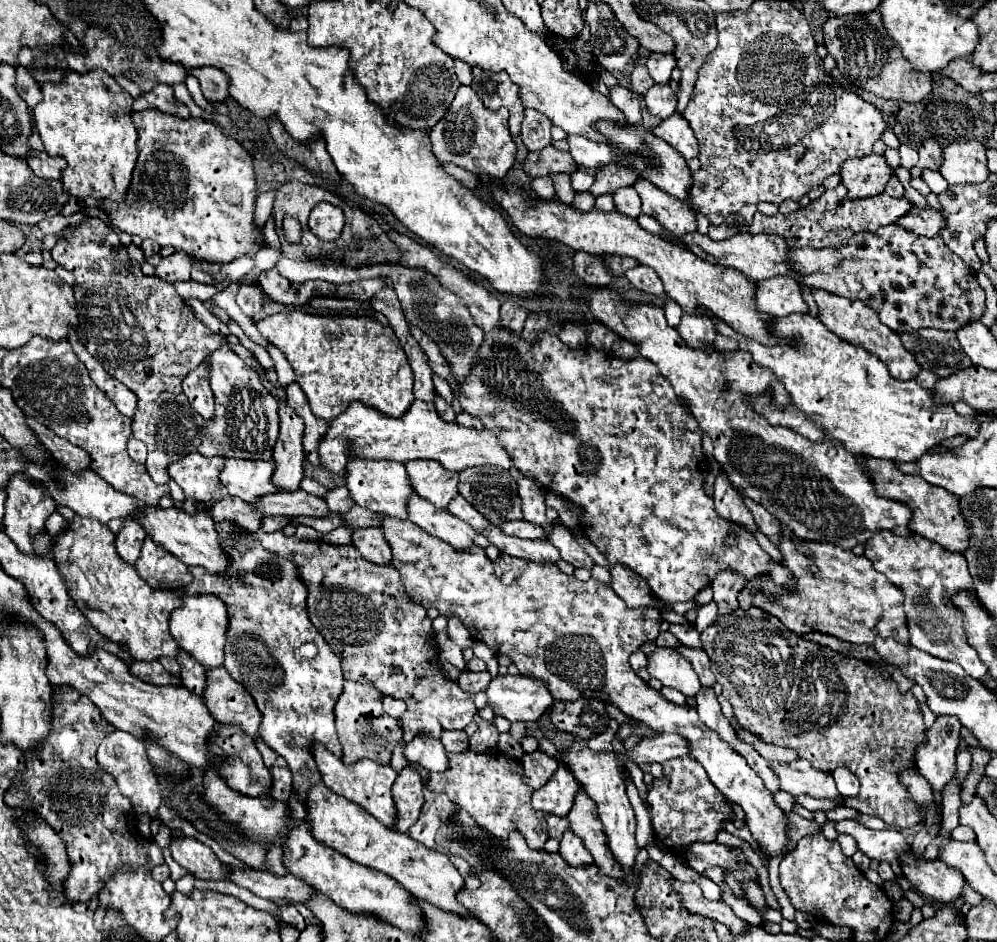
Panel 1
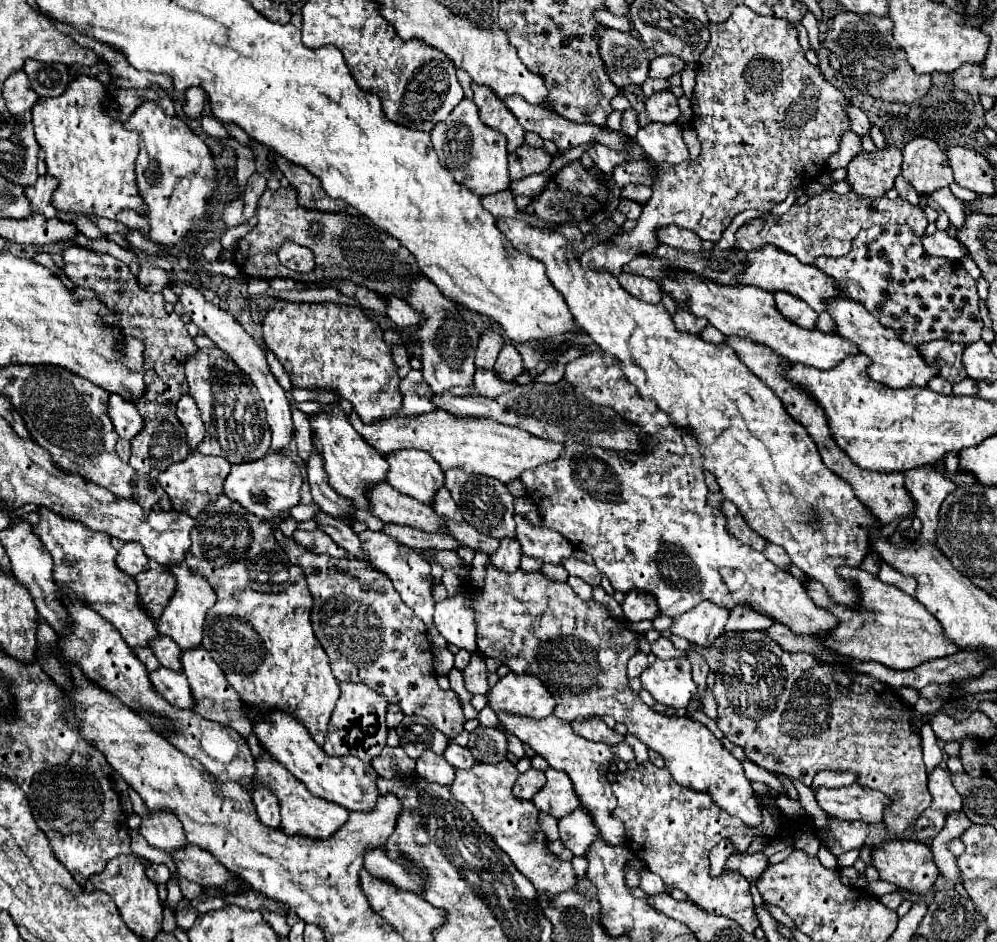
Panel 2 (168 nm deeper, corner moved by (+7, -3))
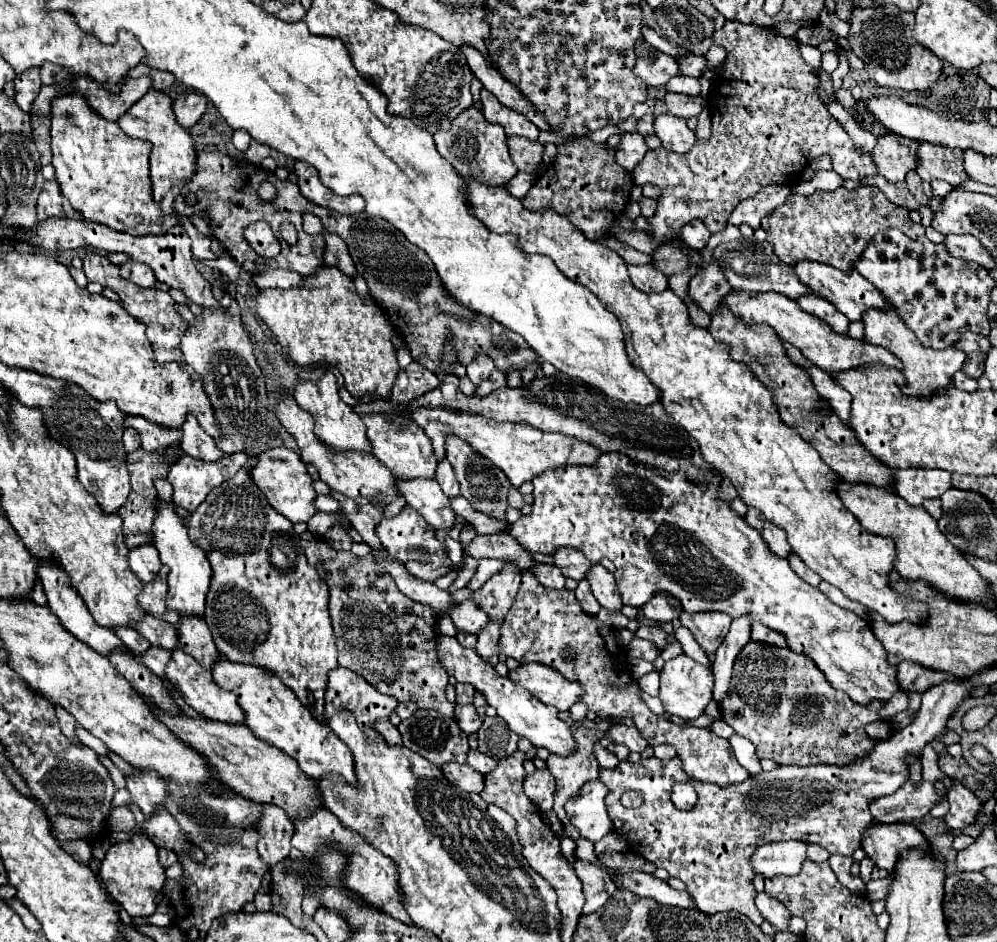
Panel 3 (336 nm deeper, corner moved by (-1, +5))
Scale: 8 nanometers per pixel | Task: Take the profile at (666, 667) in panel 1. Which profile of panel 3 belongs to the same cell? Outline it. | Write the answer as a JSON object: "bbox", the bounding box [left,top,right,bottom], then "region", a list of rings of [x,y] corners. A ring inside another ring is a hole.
{"bbox":[660,655,714,721],"region":[[[686,655],[668,661],[660,671],[660,701],[670,715],[676,715],[684,721],[696,719],[704,713],[706,705],[712,701],[712,691],[714,691],[712,671]]]}

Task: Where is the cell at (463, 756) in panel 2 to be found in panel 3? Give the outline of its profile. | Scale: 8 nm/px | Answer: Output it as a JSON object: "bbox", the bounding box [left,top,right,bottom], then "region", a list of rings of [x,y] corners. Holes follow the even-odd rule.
{"bbox":[468,751,496,775],"region":[[[470,751],[468,753],[468,765],[472,769],[476,769],[478,773],[482,773],[482,775],[486,775],[488,771],[494,771],[496,769],[496,761],[492,757],[480,753],[480,751]]]}

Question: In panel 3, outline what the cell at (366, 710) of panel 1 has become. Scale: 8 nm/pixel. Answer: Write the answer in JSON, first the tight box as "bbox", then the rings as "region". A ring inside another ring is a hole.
{"bbox":[324,667,398,729],"region":[[[336,667],[328,673],[328,691],[324,701],[326,717],[348,709],[356,715],[360,729],[372,729],[376,719],[388,719],[398,705],[396,699],[382,695],[368,681],[346,667]]]}

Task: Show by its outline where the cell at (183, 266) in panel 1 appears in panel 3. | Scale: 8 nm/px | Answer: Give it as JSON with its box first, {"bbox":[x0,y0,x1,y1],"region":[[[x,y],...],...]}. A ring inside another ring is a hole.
{"bbox":[120,261,156,287],"region":[[[126,261],[120,265],[120,277],[128,279],[140,287],[154,287],[156,285],[156,277],[152,273],[150,267],[144,267],[144,263],[136,263],[136,261]]]}

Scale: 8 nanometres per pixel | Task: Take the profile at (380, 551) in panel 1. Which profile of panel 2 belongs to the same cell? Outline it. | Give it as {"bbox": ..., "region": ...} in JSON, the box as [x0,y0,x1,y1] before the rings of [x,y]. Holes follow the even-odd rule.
{"bbox":[358,531,435,629],"region":[[[362,531],[358,533],[360,543],[362,543],[362,551],[366,555],[366,561],[376,567],[378,571],[384,571],[392,581],[394,587],[398,589],[400,597],[404,599],[404,603],[424,621],[424,625],[428,629],[433,624],[433,613],[435,602],[432,597],[432,575],[430,575],[430,563],[414,549],[396,543],[394,539],[390,539],[388,535],[384,535],[382,531]]]}

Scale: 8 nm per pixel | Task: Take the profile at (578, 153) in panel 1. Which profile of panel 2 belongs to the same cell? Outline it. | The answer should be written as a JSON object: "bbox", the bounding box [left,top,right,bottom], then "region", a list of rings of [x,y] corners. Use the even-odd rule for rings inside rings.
{"bbox":[588,145,624,173],"region":[[[592,145],[588,149],[588,155],[592,157],[594,167],[598,167],[602,173],[610,173],[614,169],[614,165],[624,161],[622,155],[618,155],[616,151],[612,151],[612,149],[604,147],[604,145]]]}

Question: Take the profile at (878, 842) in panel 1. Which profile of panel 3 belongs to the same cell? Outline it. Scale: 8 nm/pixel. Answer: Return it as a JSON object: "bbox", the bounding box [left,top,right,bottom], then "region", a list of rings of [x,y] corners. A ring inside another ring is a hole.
{"bbox":[866,877,892,901],"region":[[[892,877],[880,879],[880,881],[870,881],[870,883],[866,885],[866,897],[868,897],[870,901],[880,901],[880,899],[884,899],[886,893],[888,893],[888,885],[890,885],[890,883],[892,883]]]}

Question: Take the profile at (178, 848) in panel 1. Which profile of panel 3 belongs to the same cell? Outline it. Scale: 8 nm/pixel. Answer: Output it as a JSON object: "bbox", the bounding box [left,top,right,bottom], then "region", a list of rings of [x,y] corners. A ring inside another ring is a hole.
{"bbox":[126,771,168,817],"region":[[[132,771],[132,775],[126,775],[126,779],[126,789],[130,791],[132,801],[146,817],[154,815],[154,807],[162,807],[168,799],[168,787],[164,779],[156,775],[156,771]]]}

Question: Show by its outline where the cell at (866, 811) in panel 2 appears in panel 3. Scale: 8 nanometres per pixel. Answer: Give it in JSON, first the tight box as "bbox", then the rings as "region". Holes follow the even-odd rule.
{"bbox":[870,783,942,823],"region":[[[904,783],[898,791],[888,797],[880,797],[870,805],[872,817],[878,823],[910,823],[928,815],[928,811],[942,801],[942,795],[936,793],[934,783]]]}

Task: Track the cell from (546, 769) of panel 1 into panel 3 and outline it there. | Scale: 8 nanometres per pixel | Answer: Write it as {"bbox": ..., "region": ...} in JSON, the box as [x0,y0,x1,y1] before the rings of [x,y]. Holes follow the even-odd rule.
{"bbox":[524,769,556,811],"region":[[[548,769],[534,771],[524,781],[524,793],[526,797],[540,809],[540,811],[552,811],[554,795],[556,795],[556,781]]]}

